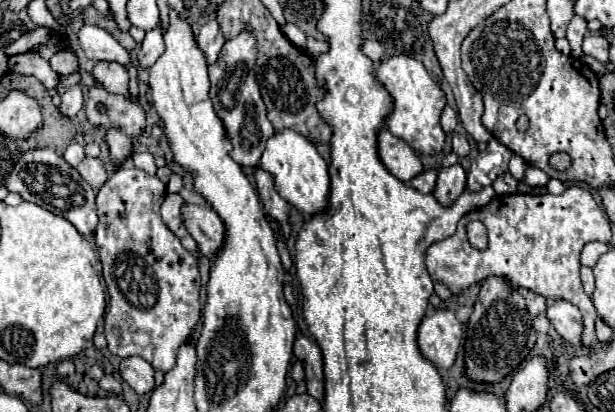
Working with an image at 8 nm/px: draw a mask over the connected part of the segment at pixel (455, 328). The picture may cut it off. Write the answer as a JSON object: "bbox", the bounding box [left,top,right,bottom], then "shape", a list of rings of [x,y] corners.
{"bbox":[418,309,464,369],"shape":[[[438,309],[418,327],[418,347],[438,369],[450,369],[462,347],[464,327],[450,309]]]}

